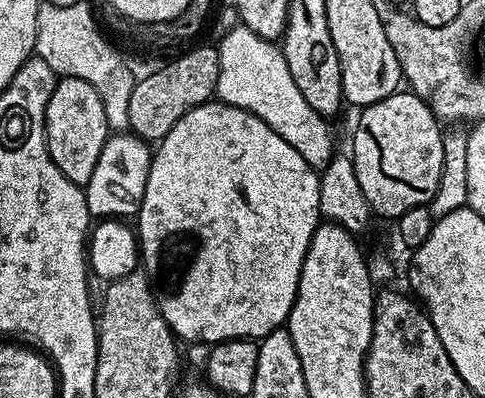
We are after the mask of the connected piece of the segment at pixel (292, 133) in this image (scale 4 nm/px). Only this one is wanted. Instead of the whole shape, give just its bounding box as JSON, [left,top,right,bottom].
[216,25,336,169]

